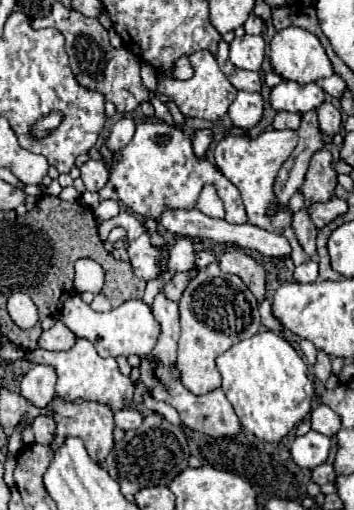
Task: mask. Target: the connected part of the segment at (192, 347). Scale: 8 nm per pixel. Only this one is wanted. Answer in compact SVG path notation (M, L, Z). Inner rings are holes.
M212 262L210 266L198 270L194 278L190 278L182 298L180 298L180 326L182 334L178 340L178 368L182 372L184 386L194 392L194 394L204 394L210 392L212 388L220 388L220 372L216 370L216 356L220 352L226 352L232 344L238 344L240 340L254 336L260 328L260 312L258 312L258 302L248 292L248 286L236 276L236 274L226 274L220 270L218 262Z

